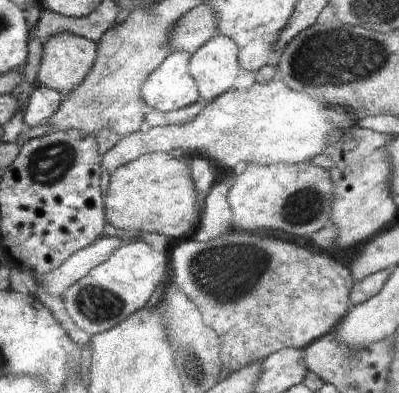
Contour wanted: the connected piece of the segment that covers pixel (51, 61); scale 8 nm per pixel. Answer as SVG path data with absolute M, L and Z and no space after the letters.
M72 33L56 34L44 44L44 56L39 68L37 83L56 89L68 97L85 83L98 57L99 43L97 41Z

